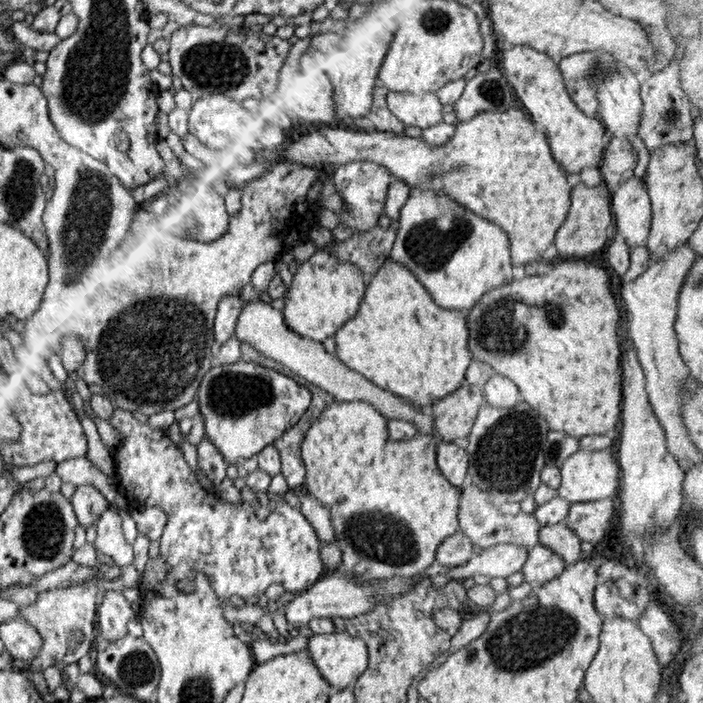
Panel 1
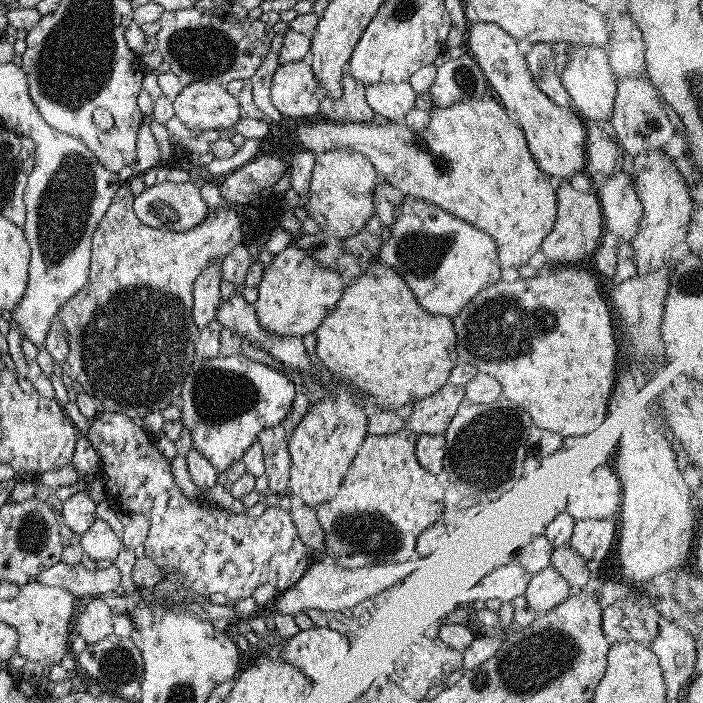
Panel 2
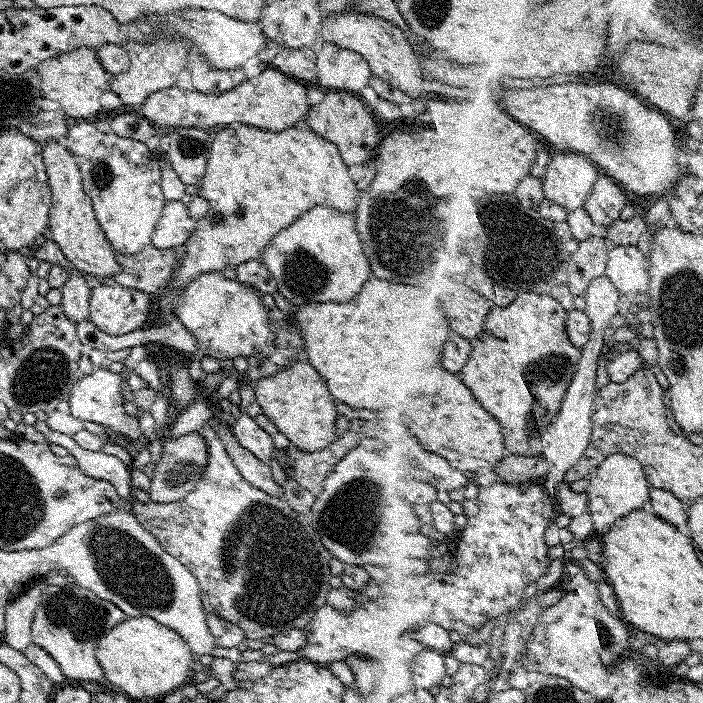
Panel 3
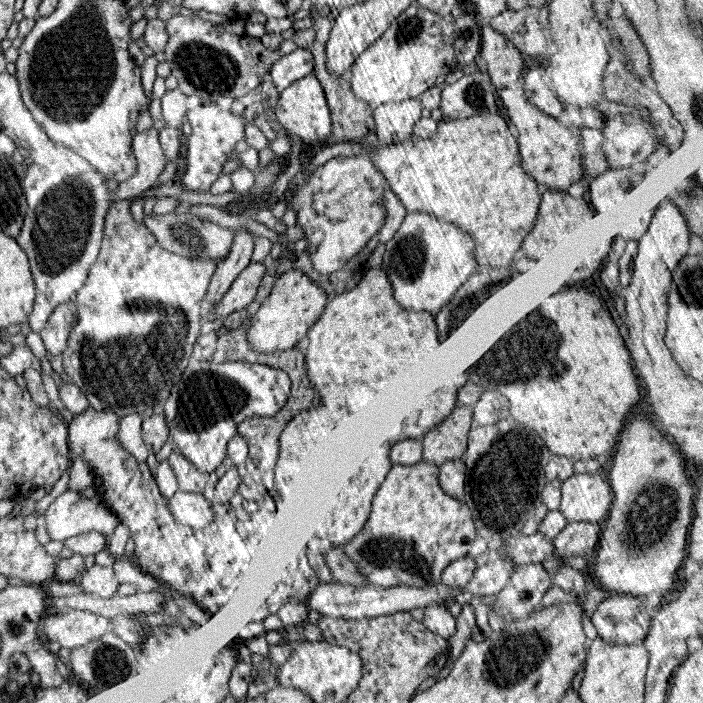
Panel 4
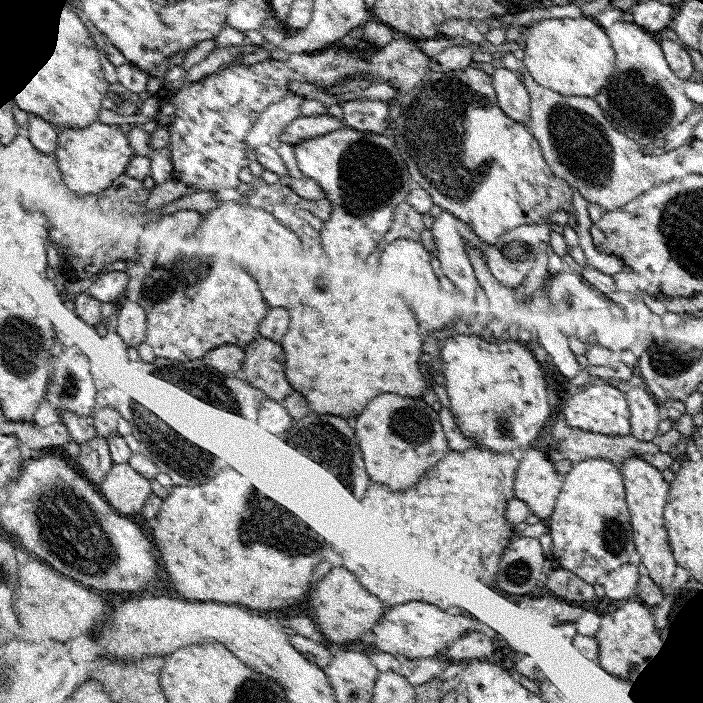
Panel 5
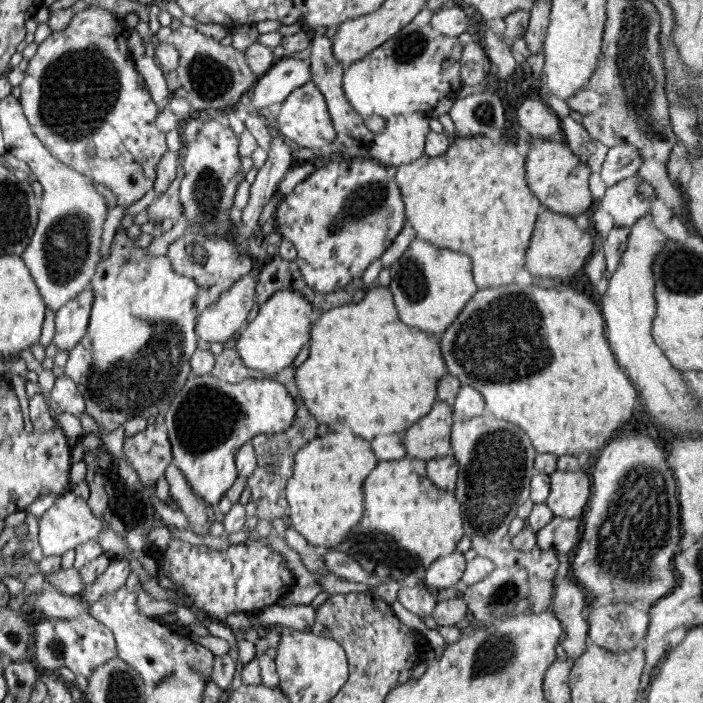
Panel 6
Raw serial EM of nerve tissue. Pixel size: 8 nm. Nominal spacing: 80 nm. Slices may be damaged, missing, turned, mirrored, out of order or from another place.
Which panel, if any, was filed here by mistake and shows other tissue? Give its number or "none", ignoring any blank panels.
none

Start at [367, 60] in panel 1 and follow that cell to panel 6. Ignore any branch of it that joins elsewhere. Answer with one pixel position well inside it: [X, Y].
[356, 39]

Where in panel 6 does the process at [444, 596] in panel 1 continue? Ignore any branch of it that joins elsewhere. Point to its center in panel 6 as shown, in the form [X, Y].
[382, 652]

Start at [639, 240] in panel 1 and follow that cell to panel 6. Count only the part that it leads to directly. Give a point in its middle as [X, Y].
[626, 202]

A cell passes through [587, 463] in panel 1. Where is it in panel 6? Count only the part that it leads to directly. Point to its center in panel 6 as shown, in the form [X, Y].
[569, 497]

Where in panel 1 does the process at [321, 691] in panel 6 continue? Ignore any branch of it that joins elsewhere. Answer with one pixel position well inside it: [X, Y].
[341, 658]

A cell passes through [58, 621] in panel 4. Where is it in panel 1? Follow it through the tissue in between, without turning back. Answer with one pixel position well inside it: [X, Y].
[115, 610]

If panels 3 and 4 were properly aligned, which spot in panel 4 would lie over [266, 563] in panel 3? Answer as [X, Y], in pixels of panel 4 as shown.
[137, 345]

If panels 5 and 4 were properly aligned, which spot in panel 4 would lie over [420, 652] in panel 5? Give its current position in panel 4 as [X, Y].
[566, 144]

